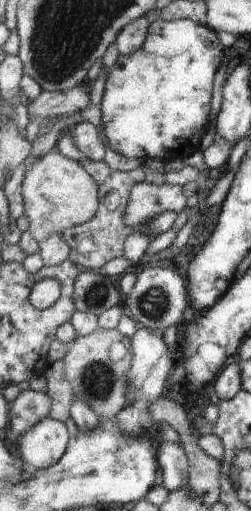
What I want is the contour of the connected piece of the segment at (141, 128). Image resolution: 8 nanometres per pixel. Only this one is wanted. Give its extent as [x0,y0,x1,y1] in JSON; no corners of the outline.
[101,19,227,163]

